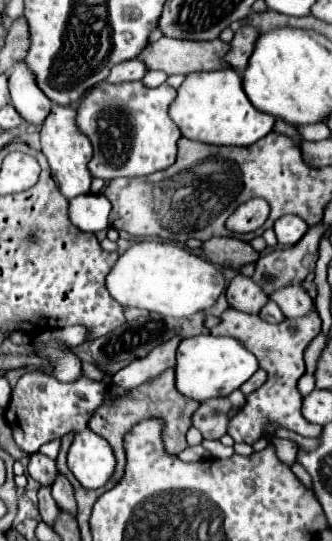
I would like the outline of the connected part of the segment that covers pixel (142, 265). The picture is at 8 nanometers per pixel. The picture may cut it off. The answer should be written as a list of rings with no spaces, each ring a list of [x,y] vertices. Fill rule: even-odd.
[[[143,240],[131,244],[115,262],[105,278],[109,294],[123,306],[143,308],[173,318],[187,318],[213,306],[225,288],[225,278],[219,266],[187,252],[185,248],[159,242]]]

